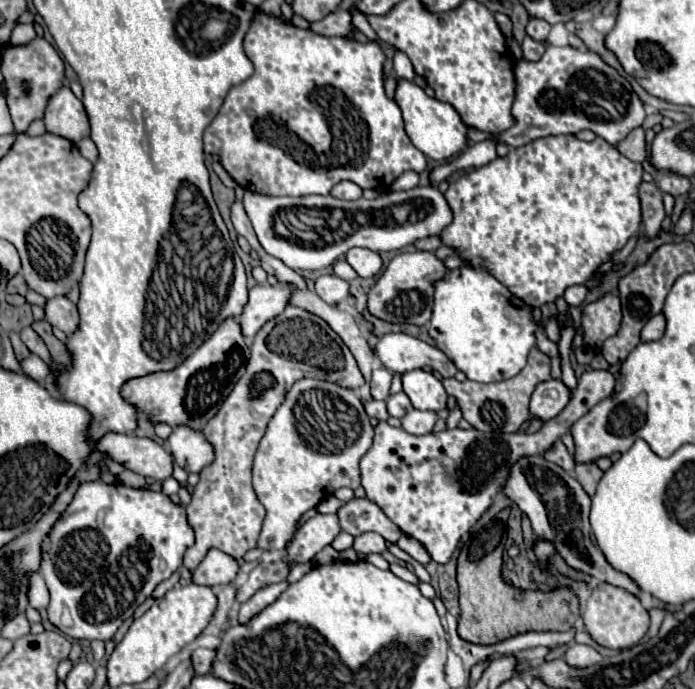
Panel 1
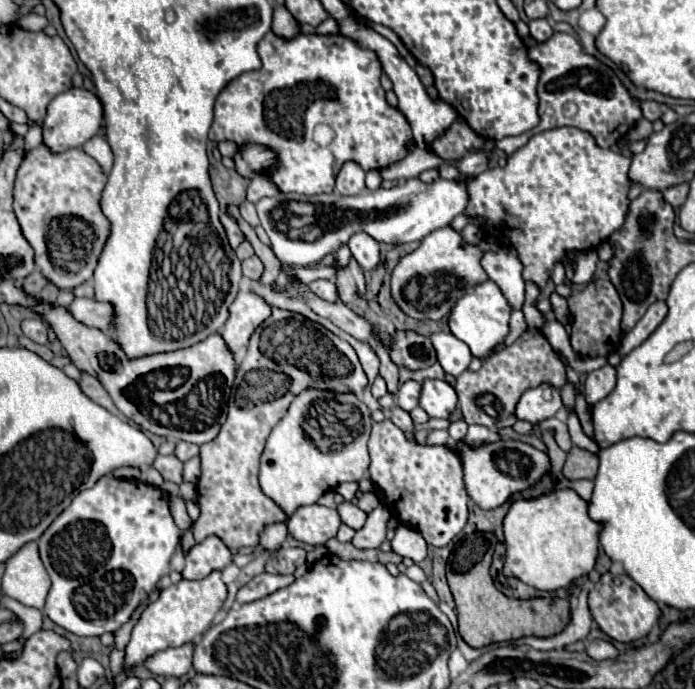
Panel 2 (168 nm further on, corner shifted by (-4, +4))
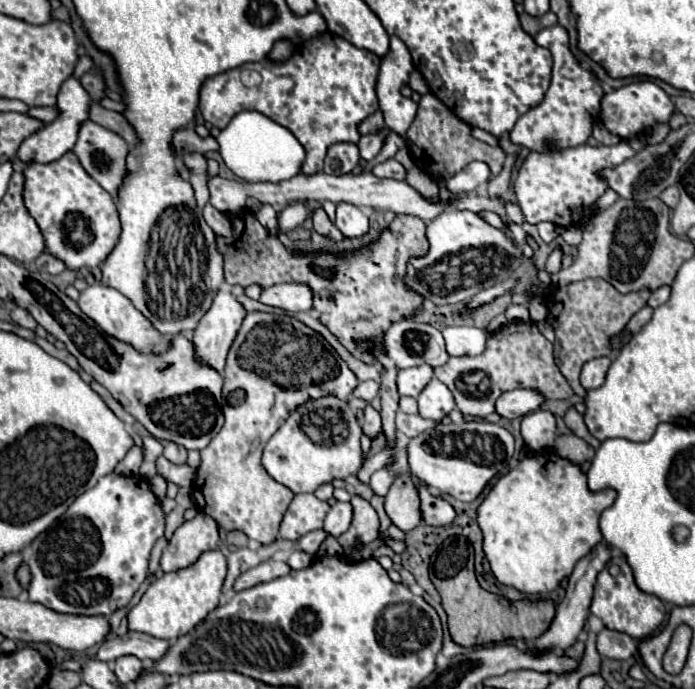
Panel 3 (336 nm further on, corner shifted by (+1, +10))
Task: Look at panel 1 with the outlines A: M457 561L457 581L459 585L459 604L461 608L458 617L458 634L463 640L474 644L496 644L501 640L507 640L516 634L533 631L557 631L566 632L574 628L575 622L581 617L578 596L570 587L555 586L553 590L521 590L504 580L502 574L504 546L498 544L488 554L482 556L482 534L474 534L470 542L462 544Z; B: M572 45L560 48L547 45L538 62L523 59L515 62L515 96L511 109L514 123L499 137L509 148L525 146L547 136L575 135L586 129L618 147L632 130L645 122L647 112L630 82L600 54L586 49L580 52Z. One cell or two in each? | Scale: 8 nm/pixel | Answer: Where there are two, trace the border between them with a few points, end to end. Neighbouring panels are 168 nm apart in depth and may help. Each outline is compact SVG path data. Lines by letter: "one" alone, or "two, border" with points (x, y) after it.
A: one
B: one

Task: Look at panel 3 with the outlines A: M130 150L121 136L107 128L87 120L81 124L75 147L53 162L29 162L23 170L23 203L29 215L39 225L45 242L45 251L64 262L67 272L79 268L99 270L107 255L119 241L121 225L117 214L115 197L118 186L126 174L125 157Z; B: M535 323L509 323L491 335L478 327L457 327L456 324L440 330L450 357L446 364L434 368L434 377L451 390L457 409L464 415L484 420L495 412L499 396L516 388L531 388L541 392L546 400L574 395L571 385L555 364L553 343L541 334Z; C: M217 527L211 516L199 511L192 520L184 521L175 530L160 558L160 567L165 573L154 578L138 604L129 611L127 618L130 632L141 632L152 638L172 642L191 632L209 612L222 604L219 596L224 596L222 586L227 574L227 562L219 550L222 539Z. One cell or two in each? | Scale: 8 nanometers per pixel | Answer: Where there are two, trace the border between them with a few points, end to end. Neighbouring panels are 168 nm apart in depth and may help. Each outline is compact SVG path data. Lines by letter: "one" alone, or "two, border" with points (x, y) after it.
A: two, border (73, 149), (72, 151), (78, 157), (84, 170), (114, 198)
B: two, border (489, 335), (481, 353), (450, 357)
C: two, border (218, 548), (205, 551), (186, 567), (165, 573)

